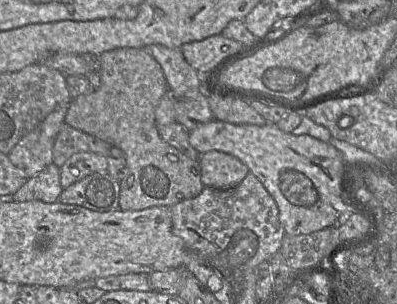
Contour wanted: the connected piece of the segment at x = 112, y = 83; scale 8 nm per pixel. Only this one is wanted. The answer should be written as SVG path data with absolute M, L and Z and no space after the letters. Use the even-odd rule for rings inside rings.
M116 48L99 55L102 75L98 88L71 99L65 124L101 139L125 153L125 173L119 181L119 209L139 211L153 206L171 207L183 200L197 197L204 185L199 160L192 160L167 144L158 132L155 110L161 98L169 93L166 78L159 63L145 48Z

